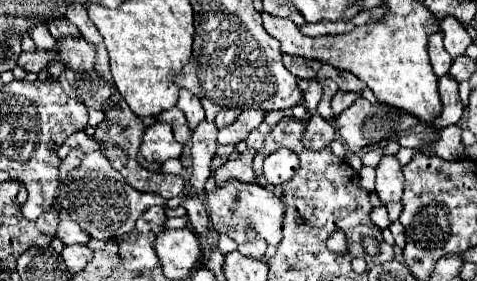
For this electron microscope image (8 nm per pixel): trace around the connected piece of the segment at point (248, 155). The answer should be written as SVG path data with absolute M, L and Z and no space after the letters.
M245 148L237 158L227 160L227 162L215 172L217 186L227 184L229 180L241 180L243 184L255 182L255 178L253 178L253 168L251 168L251 162L253 162L253 156L255 156L255 154L257 154L255 150Z

